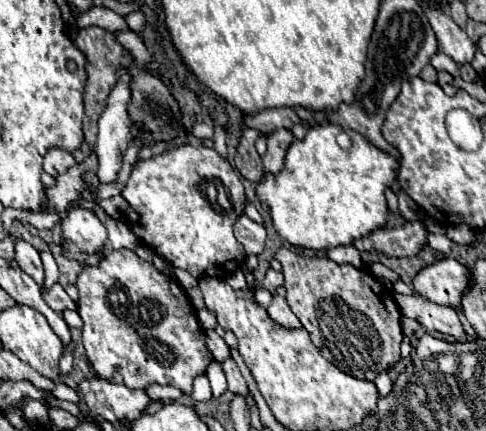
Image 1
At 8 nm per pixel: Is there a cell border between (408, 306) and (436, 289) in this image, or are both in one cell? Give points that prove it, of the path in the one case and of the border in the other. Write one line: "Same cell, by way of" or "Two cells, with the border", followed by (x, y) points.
Two cells, with the border (416, 294), (420, 295), (422, 298), (425, 298), (426, 300), (429, 300), (430, 302), (434, 302), (434, 304), (451, 306), (452, 308), (458, 310)

